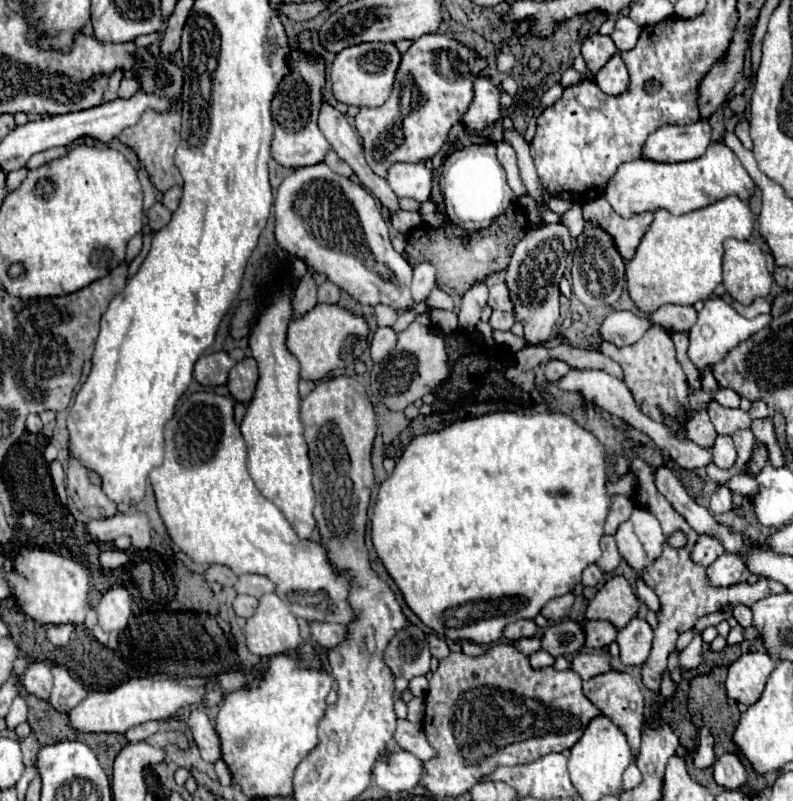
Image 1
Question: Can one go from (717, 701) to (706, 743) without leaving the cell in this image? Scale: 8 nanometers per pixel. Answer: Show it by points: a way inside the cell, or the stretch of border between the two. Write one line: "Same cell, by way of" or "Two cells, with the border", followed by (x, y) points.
Two cells, with the border (698, 729), (706, 726), (710, 730), (710, 733), (712, 733), (712, 735), (714, 736), (716, 757)

